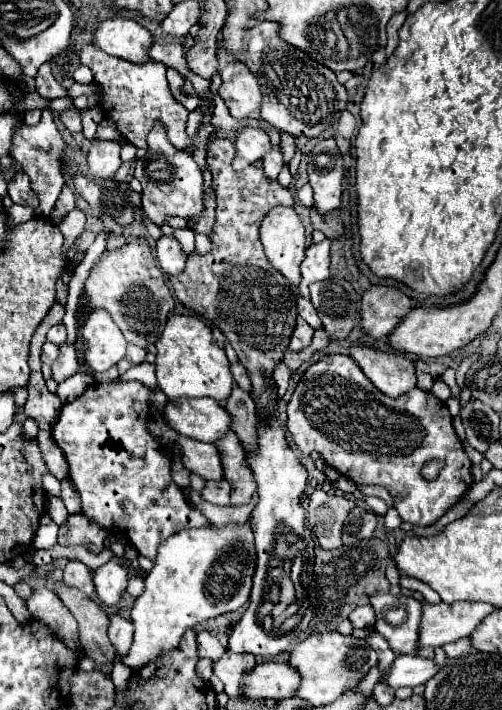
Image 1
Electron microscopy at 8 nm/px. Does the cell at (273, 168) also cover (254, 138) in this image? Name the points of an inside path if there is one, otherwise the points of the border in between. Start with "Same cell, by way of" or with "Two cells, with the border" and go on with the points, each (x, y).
Two cells, with the border (261, 160), (263, 159), (263, 156), (273, 147)

